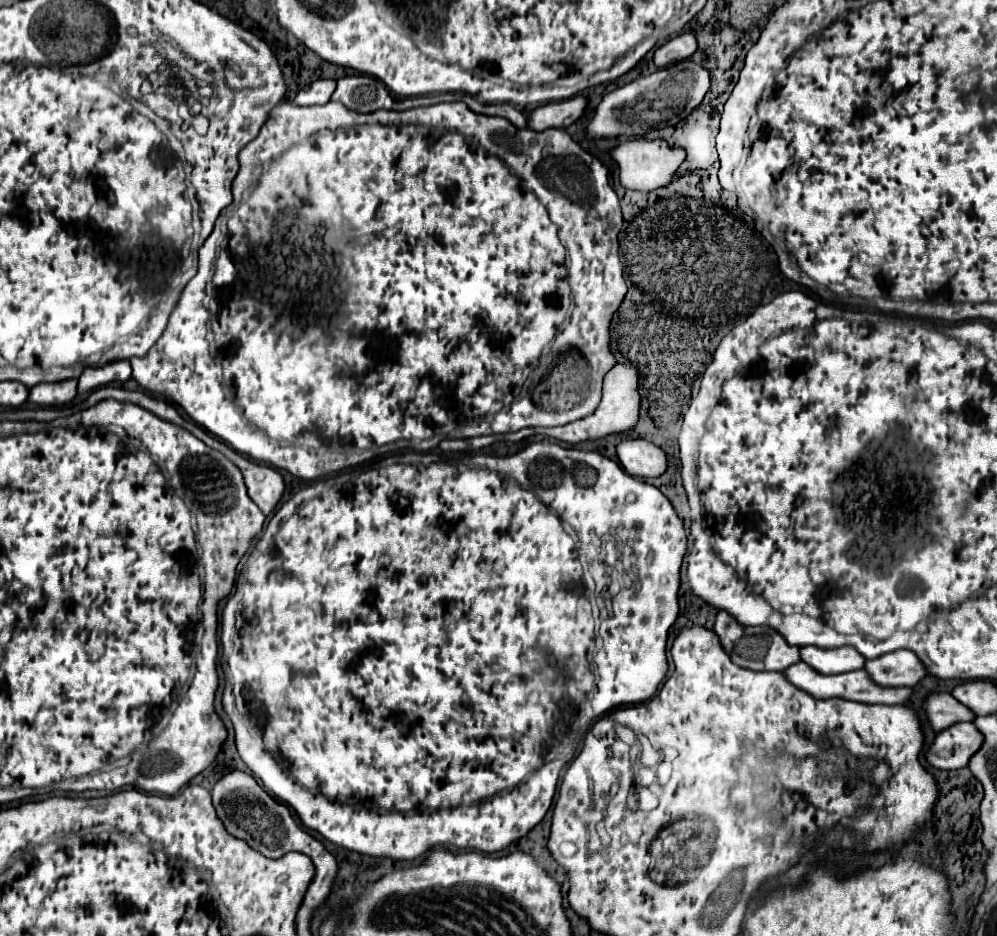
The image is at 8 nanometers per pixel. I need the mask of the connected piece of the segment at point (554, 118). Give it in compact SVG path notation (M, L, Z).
M576 95L572 99L558 103L546 103L532 111L528 127L534 131L544 131L550 127L568 127L584 115L586 107L588 107L588 97L584 95Z

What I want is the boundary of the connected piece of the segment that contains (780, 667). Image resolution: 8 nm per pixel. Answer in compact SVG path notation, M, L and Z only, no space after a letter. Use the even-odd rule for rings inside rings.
M726 611L718 613L716 623L714 623L714 631L718 633L718 637L720 637L722 647L726 649L726 653L740 667L754 669L754 671L784 671L790 665L794 665L794 663L800 661L800 647L788 645L788 641L778 631L774 631L774 629L770 629L766 625L758 625L758 627L740 625Z

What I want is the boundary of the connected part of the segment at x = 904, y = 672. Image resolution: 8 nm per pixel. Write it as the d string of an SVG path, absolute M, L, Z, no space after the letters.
M910 649L894 651L866 661L864 669L882 687L914 687L928 675L922 661Z

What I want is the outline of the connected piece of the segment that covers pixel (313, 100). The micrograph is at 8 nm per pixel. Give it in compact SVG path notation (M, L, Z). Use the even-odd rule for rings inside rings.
M318 79L318 81L310 83L308 87L300 89L294 103L296 105L324 105L330 101L334 89L336 89L334 79Z

